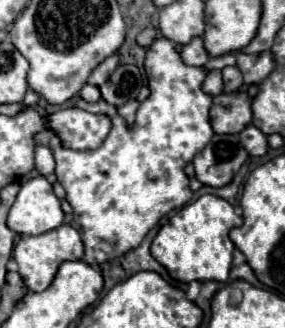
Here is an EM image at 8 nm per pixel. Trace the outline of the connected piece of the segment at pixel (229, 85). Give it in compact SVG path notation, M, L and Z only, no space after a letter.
M226 66L222 70L222 80L224 80L224 92L236 92L242 86L242 74L236 66Z

